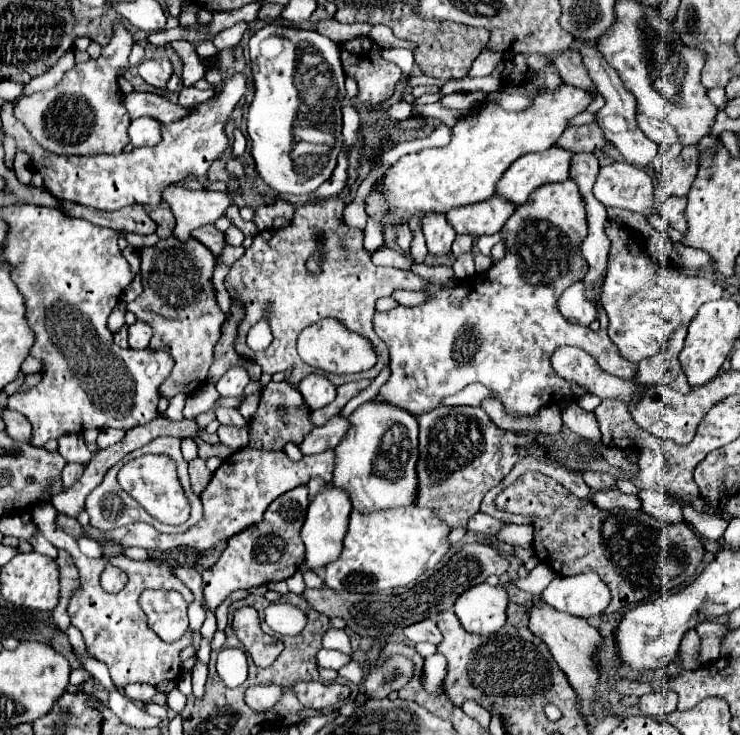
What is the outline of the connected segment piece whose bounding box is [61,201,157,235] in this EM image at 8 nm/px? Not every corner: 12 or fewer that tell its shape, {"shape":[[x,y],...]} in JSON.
{"shape":[[61,201],[77,219],[113,231],[149,235],[157,223],[141,205],[113,213]]}

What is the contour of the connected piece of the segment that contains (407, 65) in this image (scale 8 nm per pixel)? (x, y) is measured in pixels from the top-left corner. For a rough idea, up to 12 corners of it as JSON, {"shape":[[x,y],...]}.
{"shape":[[383,49],[383,57],[401,67],[403,77],[397,91],[405,91],[413,67],[407,49]]}

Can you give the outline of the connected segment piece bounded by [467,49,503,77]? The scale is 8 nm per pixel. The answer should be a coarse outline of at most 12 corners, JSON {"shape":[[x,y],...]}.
{"shape":[[483,51],[467,77],[491,75],[503,59],[499,51]]}

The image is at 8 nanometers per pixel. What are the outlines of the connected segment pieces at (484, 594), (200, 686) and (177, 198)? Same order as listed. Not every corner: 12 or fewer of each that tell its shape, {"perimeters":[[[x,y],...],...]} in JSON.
{"perimeters":[[[487,583],[463,591],[453,611],[465,631],[505,625],[507,591]],[[197,660],[191,674],[193,694],[205,693],[208,667]],[[167,185],[163,201],[175,215],[173,235],[187,241],[233,203],[221,191]]]}

